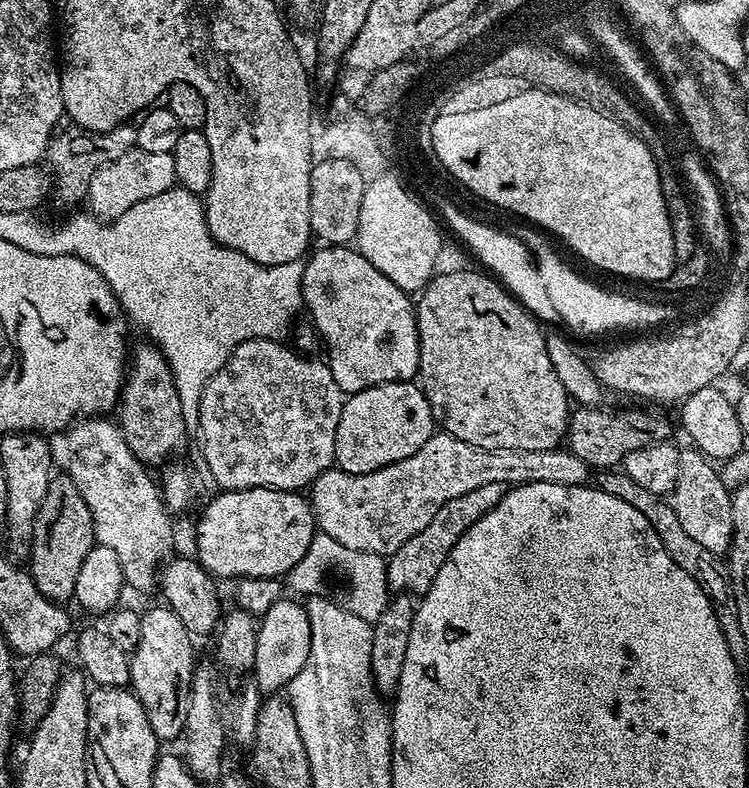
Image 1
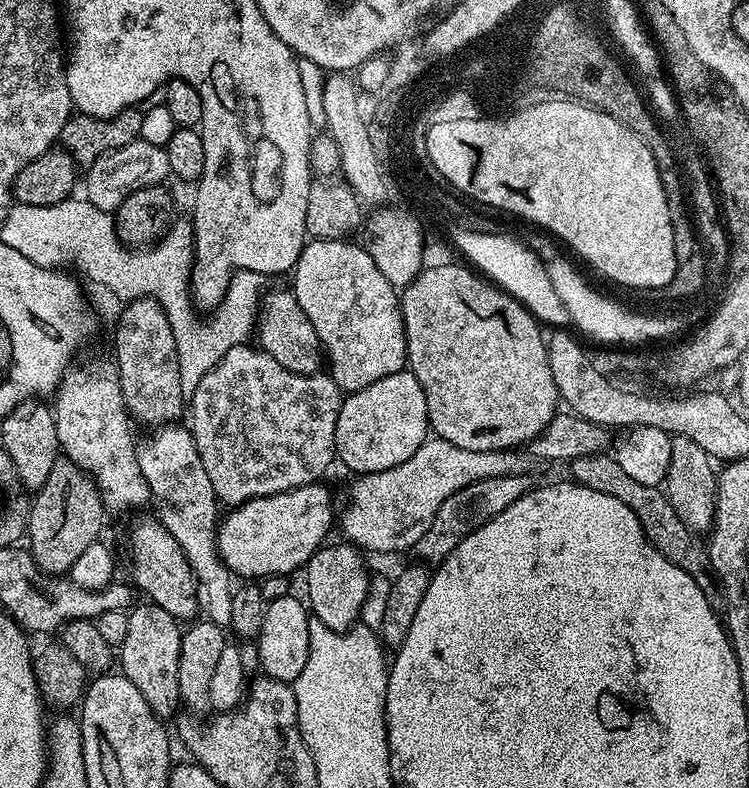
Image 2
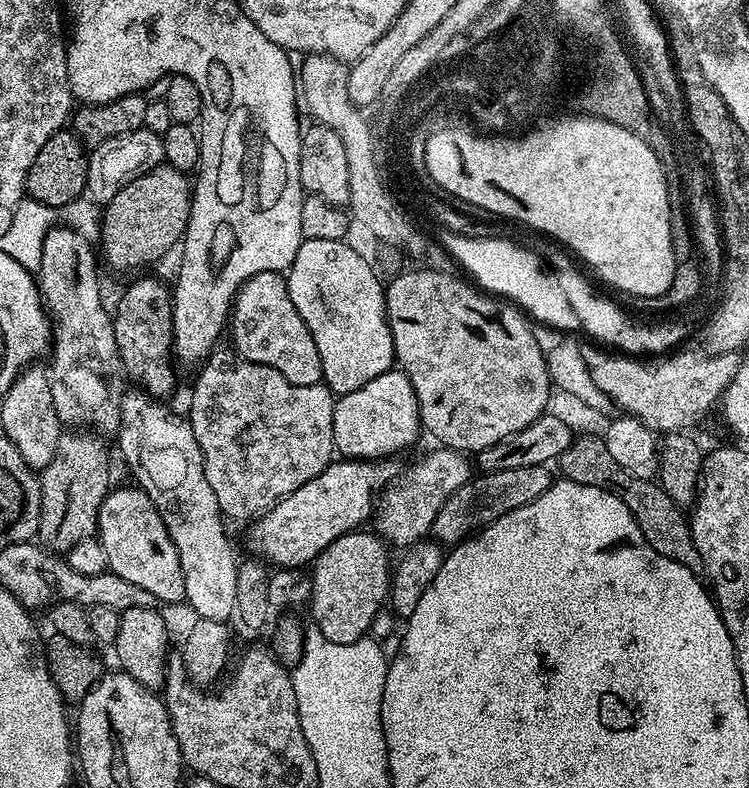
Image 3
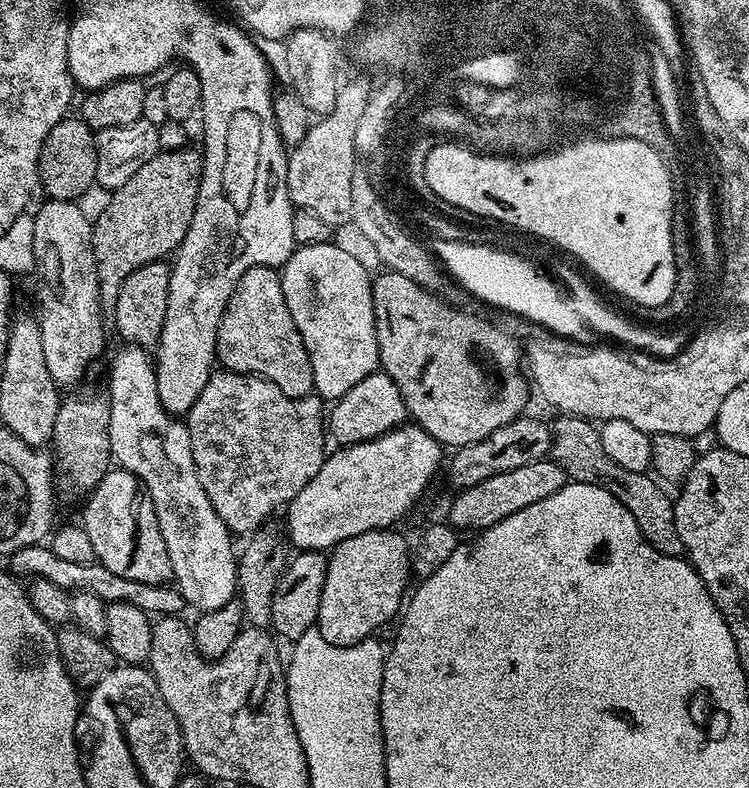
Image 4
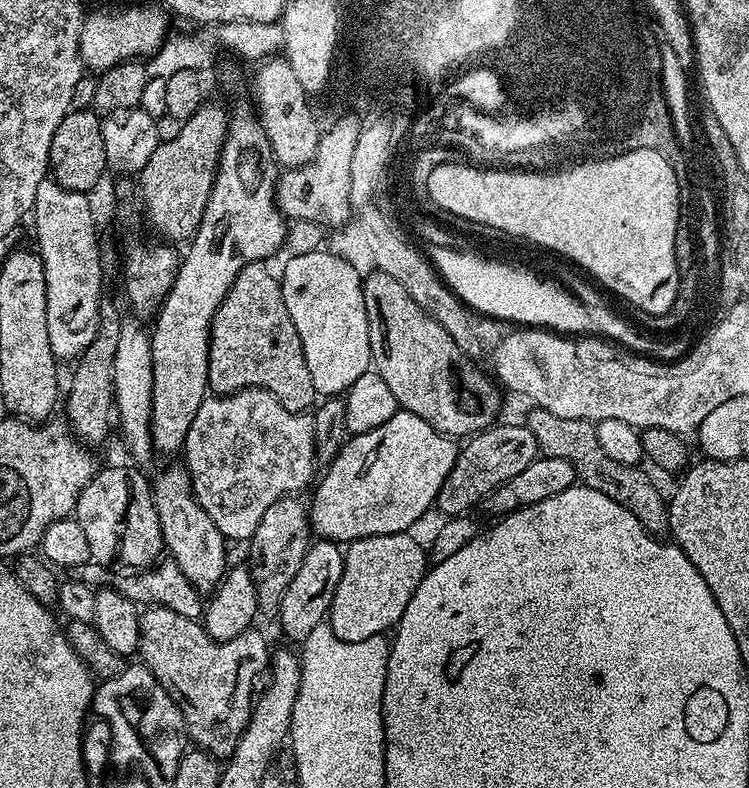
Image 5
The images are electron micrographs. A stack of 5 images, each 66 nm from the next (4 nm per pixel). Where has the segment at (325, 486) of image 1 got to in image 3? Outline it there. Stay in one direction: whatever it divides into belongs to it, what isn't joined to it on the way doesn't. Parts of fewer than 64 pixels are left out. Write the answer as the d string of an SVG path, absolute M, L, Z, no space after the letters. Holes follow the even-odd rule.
M436 446L433 449L433 452L426 453L417 464L412 464L409 468L405 467L399 479L384 489L375 505L374 521L376 520L376 527L374 527L374 532L389 545L407 546L416 543L417 540L425 539L431 533L434 518L438 518L438 510L442 510L446 498L450 498L450 494L454 494L454 490L458 490L474 475L474 468L472 469L468 465L469 457L465 453L456 452L452 448L443 446Z

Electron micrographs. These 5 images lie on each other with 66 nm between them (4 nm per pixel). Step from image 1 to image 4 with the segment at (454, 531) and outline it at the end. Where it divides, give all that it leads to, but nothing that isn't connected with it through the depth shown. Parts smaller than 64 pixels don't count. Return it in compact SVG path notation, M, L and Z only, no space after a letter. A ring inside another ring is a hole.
M556 459L529 462L527 466L518 466L518 470L494 474L494 478L486 478L486 482L480 482L478 486L459 491L448 508L446 520L457 530L483 530L502 522L502 518L510 518L510 514L518 514L518 510L526 510L526 506L534 506L534 502L542 502L542 498L550 498L550 494L558 494L566 483L569 483L568 476Z

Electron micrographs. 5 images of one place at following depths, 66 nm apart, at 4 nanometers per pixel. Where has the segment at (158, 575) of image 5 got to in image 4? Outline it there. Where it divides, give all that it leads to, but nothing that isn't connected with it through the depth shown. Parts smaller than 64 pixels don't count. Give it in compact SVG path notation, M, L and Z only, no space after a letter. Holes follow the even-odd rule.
M43 543L12 553L10 568L16 574L29 572L29 577L41 576L58 586L62 586L65 590L91 590L94 594L98 594L98 598L102 598L108 604L126 602L130 606L138 606L138 610L147 612L156 618L180 616L183 613L182 610L186 608L183 594L176 586L147 584L146 582L134 582L130 578L118 578L118 574L106 570L106 566L95 562L91 564L66 562L66 558L58 558L58 554L54 554L51 547L45 546Z

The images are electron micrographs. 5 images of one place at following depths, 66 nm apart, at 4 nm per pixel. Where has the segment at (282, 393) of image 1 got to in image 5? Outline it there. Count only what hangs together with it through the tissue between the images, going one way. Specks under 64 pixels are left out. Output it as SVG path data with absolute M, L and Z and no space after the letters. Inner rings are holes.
M243 388L241 392L209 394L205 396L202 406L198 406L194 422L190 422L190 430L184 439L183 456L183 463L192 479L193 494L224 539L228 542L248 542L254 530L258 530L262 514L266 514L274 502L283 496L303 493L303 488L313 483L318 465L316 421L308 412L286 410L280 399L264 388Z

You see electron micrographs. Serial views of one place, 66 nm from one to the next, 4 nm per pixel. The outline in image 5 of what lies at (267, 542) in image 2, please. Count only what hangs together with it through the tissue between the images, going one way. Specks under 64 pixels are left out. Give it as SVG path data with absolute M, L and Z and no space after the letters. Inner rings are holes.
M397 410L390 422L382 422L366 434L358 434L345 439L335 458L319 477L315 485L316 493L310 499L310 527L321 541L334 540L351 542L356 539L370 538L371 535L392 535L408 532L427 514L433 511L436 495L446 482L446 474L456 461L458 444L451 436L444 436L430 422L418 418L418 414Z

